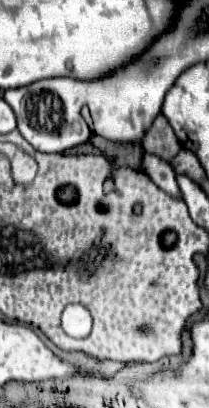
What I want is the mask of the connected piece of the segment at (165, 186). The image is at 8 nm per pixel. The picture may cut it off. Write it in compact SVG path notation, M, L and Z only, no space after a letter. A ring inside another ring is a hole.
M144 153L142 167L144 167L146 175L148 175L162 191L166 191L168 195L172 195L174 199L182 199L182 193L180 193L178 183L176 183L176 173L174 173L174 169L172 169L166 161L162 161L162 159L154 157L154 155Z

